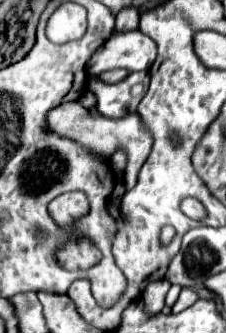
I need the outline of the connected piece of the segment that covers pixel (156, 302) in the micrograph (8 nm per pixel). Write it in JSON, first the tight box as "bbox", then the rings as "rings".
{"bbox":[143,280,171,314],"rings":[[[157,280],[157,282],[149,282],[145,292],[143,292],[143,302],[145,302],[145,310],[147,314],[161,314],[165,308],[165,294],[171,288],[171,284],[167,280]]]}

